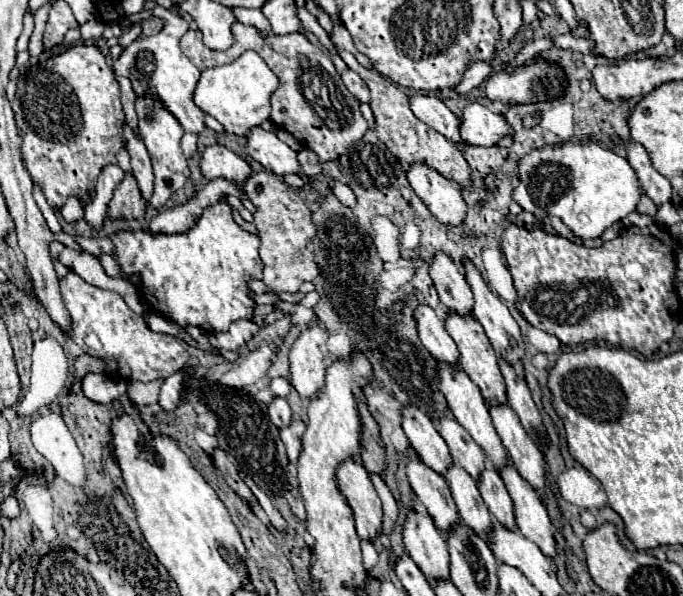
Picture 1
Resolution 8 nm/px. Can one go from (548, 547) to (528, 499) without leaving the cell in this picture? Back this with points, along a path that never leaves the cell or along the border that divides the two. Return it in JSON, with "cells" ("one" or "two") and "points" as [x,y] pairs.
{"cells":"one","points":[[537,523]]}

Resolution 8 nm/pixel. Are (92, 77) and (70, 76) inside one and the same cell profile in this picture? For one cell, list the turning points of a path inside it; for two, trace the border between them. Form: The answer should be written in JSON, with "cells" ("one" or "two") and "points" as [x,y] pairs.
{"cells":"one","points":[[80,82]]}

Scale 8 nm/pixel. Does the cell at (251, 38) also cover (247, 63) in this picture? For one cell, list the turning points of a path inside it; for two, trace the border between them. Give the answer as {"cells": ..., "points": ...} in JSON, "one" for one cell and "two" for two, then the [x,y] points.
{"cells":"two","points":[[208,69],[232,63],[236,58],[242,56],[246,50],[253,50],[258,56],[262,57],[268,68],[278,77],[279,86],[272,95]]}

